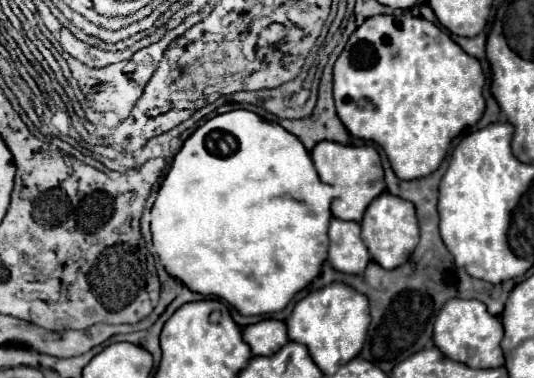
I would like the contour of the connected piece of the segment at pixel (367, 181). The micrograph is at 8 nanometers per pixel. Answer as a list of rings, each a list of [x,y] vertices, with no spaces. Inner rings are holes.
[[[321,141],[313,147],[311,159],[315,163],[315,169],[321,177],[321,181],[327,185],[339,187],[339,191],[341,191],[341,195],[337,199],[333,199],[333,203],[331,203],[331,213],[337,219],[359,223],[363,219],[363,211],[367,209],[371,199],[375,199],[377,195],[381,195],[385,191],[379,153],[369,145],[355,147],[355,145],[341,145],[341,143],[333,143],[333,141]]]

